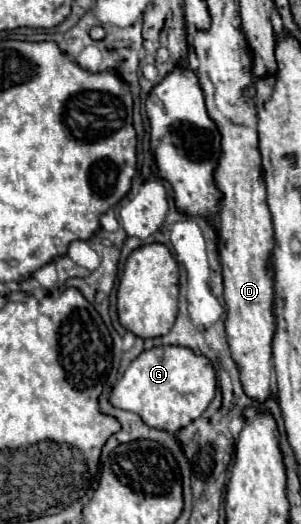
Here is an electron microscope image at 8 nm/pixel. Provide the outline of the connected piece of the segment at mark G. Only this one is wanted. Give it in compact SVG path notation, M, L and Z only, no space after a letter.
M163 345L143 351L117 381L111 391L111 403L119 409L139 413L149 427L177 433L181 427L197 419L215 397L217 371L205 355L197 355L189 347Z

